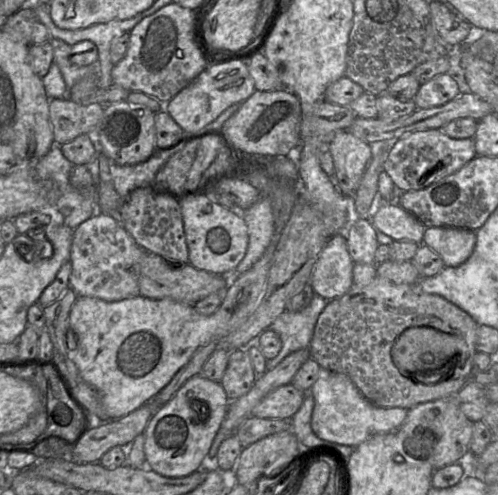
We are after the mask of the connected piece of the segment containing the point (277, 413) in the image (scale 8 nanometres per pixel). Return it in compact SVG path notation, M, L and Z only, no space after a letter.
M292 383L280 386L254 407L251 416L290 420L301 407L304 398L305 393Z

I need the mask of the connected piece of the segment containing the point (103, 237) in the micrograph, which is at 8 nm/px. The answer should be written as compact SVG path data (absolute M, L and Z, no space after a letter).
M96 212L73 229L69 286L78 296L95 297L108 302L140 295L138 262L144 251L121 223L106 213Z

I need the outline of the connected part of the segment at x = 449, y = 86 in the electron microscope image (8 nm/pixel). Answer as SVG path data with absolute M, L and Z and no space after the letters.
M444 73L421 84L414 101L417 109L427 109L442 106L459 94L457 82L448 73Z

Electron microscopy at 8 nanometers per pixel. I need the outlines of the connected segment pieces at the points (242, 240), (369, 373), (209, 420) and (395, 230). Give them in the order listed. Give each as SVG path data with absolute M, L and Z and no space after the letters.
M205 191L187 193L180 198L189 264L217 275L229 275L244 258L249 235L246 222L238 210L220 205L214 195Z
M376 276L368 285L352 286L348 293L329 300L318 317L309 351L321 368L349 376L376 406L410 409L424 402L454 398L470 381L478 326L467 312L440 295L423 292L417 283L396 284Z
M202 375L190 378L164 405L158 407L144 431L145 466L170 478L199 470L225 418L230 401L219 382Z
M373 199L370 220L377 230L395 241L411 240L423 244L426 227L415 215L395 202L380 202Z

